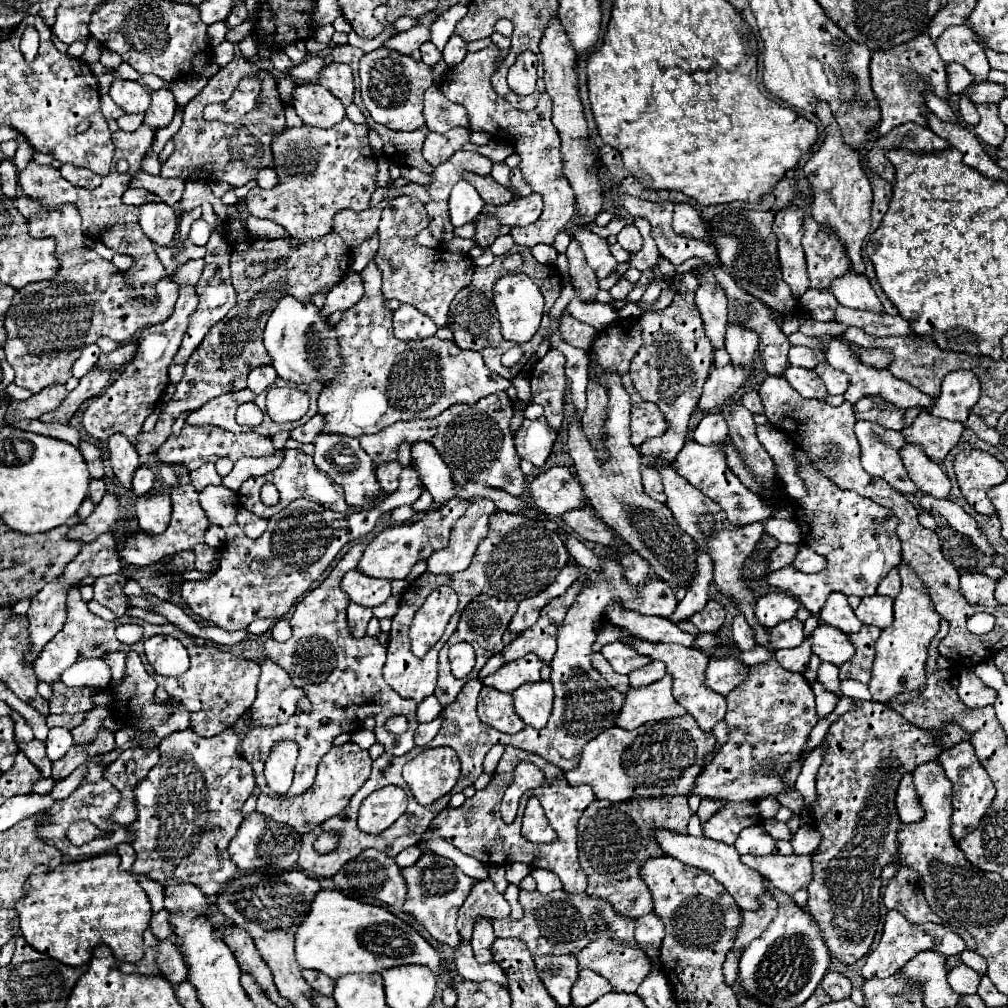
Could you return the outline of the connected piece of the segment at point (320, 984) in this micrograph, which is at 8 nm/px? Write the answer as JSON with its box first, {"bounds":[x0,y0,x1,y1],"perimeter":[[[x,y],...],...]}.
{"bounds":[303,970,335,996],"perimeter":[[[303,970],[303,978],[309,982],[309,986],[325,996],[331,996],[333,994],[333,988],[335,988],[335,980],[331,980],[329,976],[317,972],[317,970]]]}

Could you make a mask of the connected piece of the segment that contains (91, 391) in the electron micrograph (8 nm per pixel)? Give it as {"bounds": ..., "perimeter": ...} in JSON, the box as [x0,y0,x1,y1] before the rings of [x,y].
{"bounds":[39,368,111,424],"perimeter":[[[93,368],[87,376],[81,378],[79,386],[61,402],[61,406],[49,414],[43,414],[39,420],[41,422],[61,422],[61,424],[67,424],[71,420],[71,416],[77,412],[77,408],[89,400],[89,398],[95,398],[99,396],[107,384],[111,380],[111,374],[107,372],[99,372],[97,368]]]}

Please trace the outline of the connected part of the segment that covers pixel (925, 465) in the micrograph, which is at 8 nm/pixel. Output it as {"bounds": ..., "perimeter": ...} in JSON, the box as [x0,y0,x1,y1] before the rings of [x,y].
{"bounds":[899,444,951,498],"perimeter":[[[905,444],[899,450],[901,462],[909,472],[909,478],[917,484],[917,488],[923,494],[931,494],[935,498],[947,498],[951,490],[951,482],[947,474],[941,470],[941,466],[925,456],[921,446],[917,444]]]}

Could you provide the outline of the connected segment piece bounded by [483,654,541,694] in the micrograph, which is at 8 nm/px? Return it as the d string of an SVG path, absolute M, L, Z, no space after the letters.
M527 654L515 662L501 666L495 674L487 676L483 684L511 694L521 684L539 682L539 680L541 680L541 660L537 658L537 654Z

